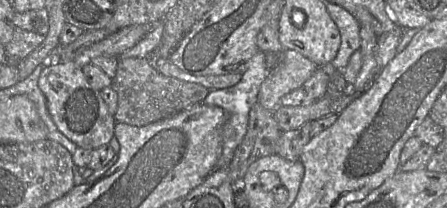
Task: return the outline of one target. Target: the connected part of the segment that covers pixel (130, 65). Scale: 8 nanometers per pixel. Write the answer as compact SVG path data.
M150 58L119 59L111 85L117 92L116 123L144 126L170 117L191 105L202 103L209 89L197 83L178 80L162 75Z

